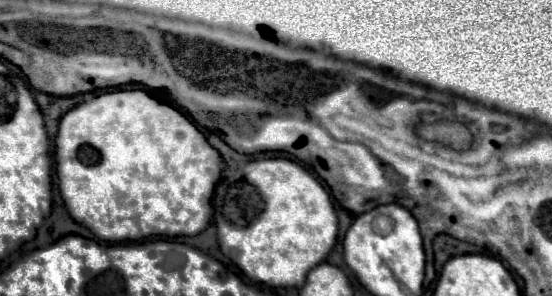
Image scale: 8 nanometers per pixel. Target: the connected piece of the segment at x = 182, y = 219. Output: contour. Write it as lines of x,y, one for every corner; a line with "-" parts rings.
122,89
122,91
108,91
102,93
86,103
76,105
60,119
60,131
56,135
56,175
60,183
60,193
66,203
68,213
74,217
74,221
88,227
96,237
104,241
140,241
146,237
182,237
182,235
198,235
204,231
211,221
214,213
212,199
216,184
221,179
222,157
212,147
206,149
208,141
202,137
202,133
196,129
196,125
186,119
178,109
158,103
154,97
150,97
142,89

